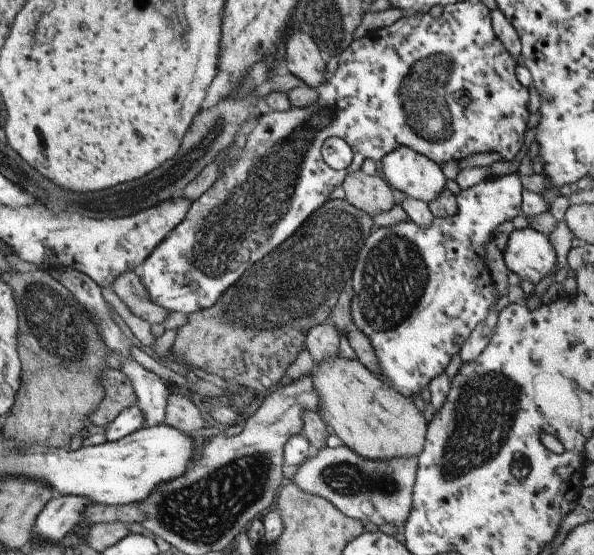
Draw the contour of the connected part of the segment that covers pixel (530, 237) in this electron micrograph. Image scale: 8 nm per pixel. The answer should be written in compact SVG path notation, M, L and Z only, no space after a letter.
M529 227L511 233L508 247L503 250L503 256L505 266L521 280L526 280L531 284L538 284L544 277L553 274L558 263L558 256L548 237Z

